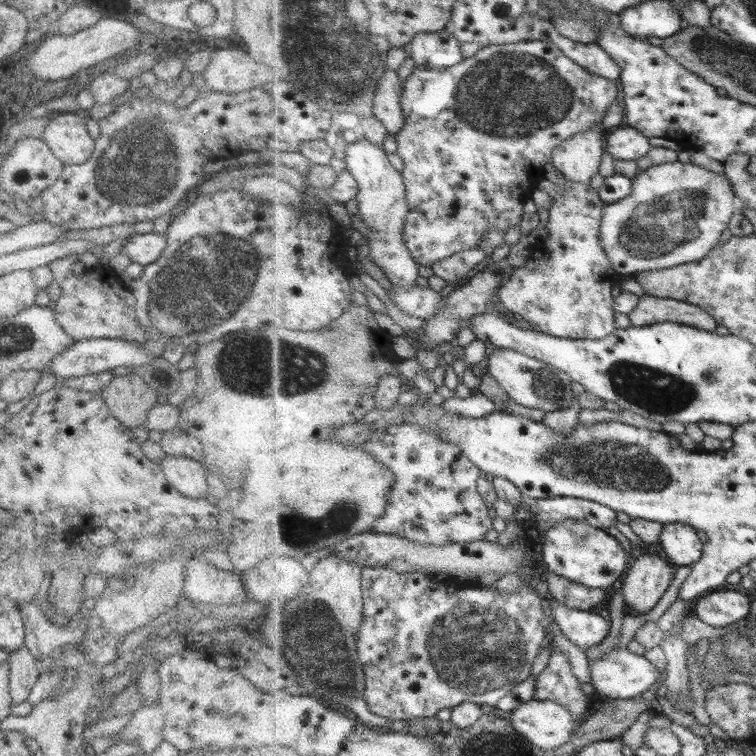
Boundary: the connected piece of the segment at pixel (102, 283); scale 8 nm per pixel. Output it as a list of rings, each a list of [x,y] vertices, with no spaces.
[[[69,255],[49,264],[54,281],[62,288],[62,295],[56,301],[53,311],[55,319],[64,329],[64,332],[76,341],[80,339],[120,339],[144,345],[148,341],[148,334],[142,330],[136,320],[136,298],[130,287],[120,281],[118,274],[109,264],[102,265],[99,263],[90,269],[85,268],[81,274],[74,274],[72,271],[74,259]]]

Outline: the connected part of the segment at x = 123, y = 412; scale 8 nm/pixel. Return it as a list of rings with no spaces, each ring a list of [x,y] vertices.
[[[130,373],[129,375],[118,377],[115,376],[110,380],[110,384],[105,386],[101,391],[109,411],[116,417],[116,420],[120,420],[124,426],[128,428],[136,428],[140,424],[145,424],[146,418],[148,418],[148,412],[156,406],[158,402],[157,390],[150,388],[140,373]]]

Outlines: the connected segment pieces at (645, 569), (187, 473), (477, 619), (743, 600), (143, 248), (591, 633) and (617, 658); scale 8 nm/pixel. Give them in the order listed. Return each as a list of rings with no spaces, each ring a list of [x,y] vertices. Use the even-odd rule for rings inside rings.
[[[642,556],[630,570],[624,594],[626,605],[636,614],[644,615],[654,610],[670,590],[675,579],[676,567],[670,566],[662,556]]]
[[[167,455],[159,466],[168,483],[183,496],[206,499],[209,496],[205,468],[198,460]]]
[[[365,567],[363,572],[363,587],[364,587],[364,598],[366,603],[365,609],[365,622],[362,630],[359,632],[359,647],[360,647],[360,658],[362,659],[362,665],[364,665],[364,671],[367,672],[367,685],[368,690],[366,691],[366,701],[368,702],[369,708],[374,712],[377,716],[382,715],[386,716],[389,720],[416,720],[416,718],[434,718],[440,710],[444,710],[444,708],[456,708],[459,704],[463,702],[475,702],[476,704],[481,704],[485,707],[497,707],[499,702],[506,698],[510,693],[512,693],[519,684],[522,684],[525,680],[529,680],[529,678],[533,675],[533,670],[535,667],[536,659],[540,656],[540,648],[542,648],[542,644],[546,642],[546,636],[548,636],[548,630],[546,628],[546,621],[548,620],[548,612],[546,610],[546,603],[540,596],[538,596],[539,592],[533,589],[529,585],[530,580],[526,582],[526,580],[522,581],[522,586],[517,593],[502,593],[498,592],[495,589],[495,585],[490,587],[465,587],[458,588],[458,586],[454,586],[454,584],[446,584],[446,580],[438,581],[431,574],[423,573],[423,572],[396,572],[395,569],[392,568],[382,568],[382,567]]]
[[[714,590],[698,602],[697,615],[712,627],[724,628],[748,618],[753,599],[742,590]]]
[[[152,231],[146,234],[132,234],[127,238],[122,250],[130,257],[132,263],[146,266],[155,263],[164,252],[164,248],[166,248],[166,236]]]
[[[556,598],[551,601],[550,607],[553,619],[568,638],[584,649],[602,644],[612,632],[612,622],[602,614],[571,608]]]
[[[628,646],[623,649],[614,648],[601,659],[592,660],[592,674],[598,686],[596,690],[600,690],[605,698],[624,700],[635,699],[646,691],[652,690],[652,687],[661,686],[665,675],[647,655],[640,656],[630,651]]]

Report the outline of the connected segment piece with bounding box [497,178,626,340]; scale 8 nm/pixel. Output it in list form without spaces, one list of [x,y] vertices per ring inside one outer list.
[[[547,178],[544,180],[544,182],[542,182],[542,184],[538,184],[538,189],[550,192],[550,194],[552,194],[552,198],[554,198],[554,206],[552,206],[550,210],[550,220],[547,225],[550,230],[550,236],[548,236],[548,239],[542,241],[545,255],[543,257],[540,256],[540,258],[530,257],[528,258],[526,264],[522,266],[522,268],[517,268],[515,276],[512,276],[512,278],[506,282],[506,285],[502,286],[502,288],[498,290],[497,299],[502,301],[502,303],[504,303],[504,308],[514,313],[517,318],[521,319],[522,321],[525,320],[527,323],[531,323],[535,330],[544,331],[546,334],[560,338],[602,340],[608,338],[608,336],[612,336],[612,334],[618,330],[616,327],[617,310],[615,309],[615,298],[614,294],[612,294],[612,290],[614,290],[614,288],[616,288],[620,282],[624,281],[626,276],[620,276],[620,274],[615,269],[615,265],[612,262],[611,256],[608,254],[608,250],[604,248],[602,227],[607,204],[603,201],[603,197],[601,196],[599,190],[592,188],[590,184],[572,182],[572,180],[567,181],[566,186],[567,189],[565,189],[565,185],[558,187],[555,183],[548,180]]]

